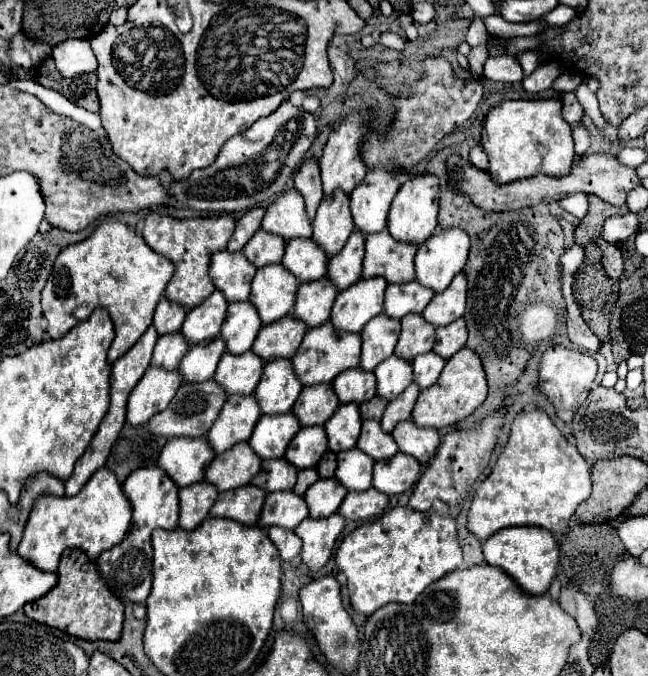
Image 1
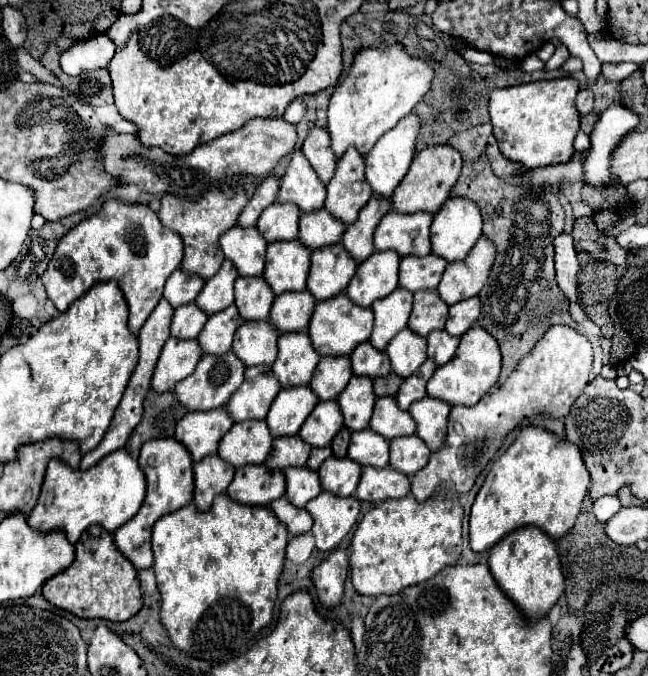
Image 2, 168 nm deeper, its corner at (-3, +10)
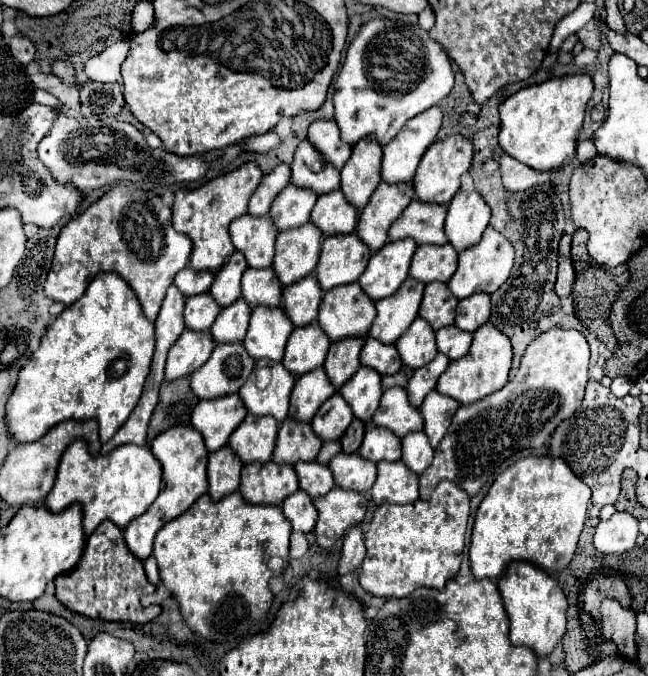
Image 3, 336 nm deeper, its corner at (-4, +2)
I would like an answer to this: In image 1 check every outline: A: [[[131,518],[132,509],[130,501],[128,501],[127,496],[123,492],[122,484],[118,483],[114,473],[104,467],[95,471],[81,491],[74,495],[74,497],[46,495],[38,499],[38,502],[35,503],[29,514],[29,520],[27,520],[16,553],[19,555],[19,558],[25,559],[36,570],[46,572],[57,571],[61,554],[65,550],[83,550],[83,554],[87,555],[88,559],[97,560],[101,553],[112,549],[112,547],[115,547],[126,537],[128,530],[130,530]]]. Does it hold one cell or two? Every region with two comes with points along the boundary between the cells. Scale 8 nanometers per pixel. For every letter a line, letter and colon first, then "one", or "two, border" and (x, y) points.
A: one

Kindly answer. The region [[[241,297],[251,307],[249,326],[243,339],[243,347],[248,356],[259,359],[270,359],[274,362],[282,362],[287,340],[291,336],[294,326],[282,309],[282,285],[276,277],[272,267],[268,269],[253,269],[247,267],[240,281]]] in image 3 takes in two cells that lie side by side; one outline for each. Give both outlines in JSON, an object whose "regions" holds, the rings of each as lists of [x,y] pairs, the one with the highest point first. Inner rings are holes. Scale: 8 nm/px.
{"regions":[[[[247,267],[240,281],[241,297],[251,309],[282,306],[282,285],[272,267]]],[[[282,306],[279,308],[255,308],[252,309],[249,326],[243,339],[243,347],[248,356],[259,359],[270,359],[274,362],[282,362],[287,340],[291,336],[294,326],[287,316],[284,316]]]]}

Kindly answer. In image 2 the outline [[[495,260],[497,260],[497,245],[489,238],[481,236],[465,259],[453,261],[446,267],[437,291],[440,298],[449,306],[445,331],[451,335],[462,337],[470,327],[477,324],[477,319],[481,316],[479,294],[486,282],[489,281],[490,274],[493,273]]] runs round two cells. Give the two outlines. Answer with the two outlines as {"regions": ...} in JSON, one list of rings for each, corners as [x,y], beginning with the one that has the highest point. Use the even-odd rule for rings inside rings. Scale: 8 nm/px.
{"regions":[[[[481,236],[465,259],[449,263],[438,284],[440,298],[448,306],[479,296],[497,260],[497,245]]],[[[479,296],[469,297],[465,301],[449,306],[445,331],[456,337],[462,337],[470,327],[477,324],[477,319],[480,316],[481,302]]]]}

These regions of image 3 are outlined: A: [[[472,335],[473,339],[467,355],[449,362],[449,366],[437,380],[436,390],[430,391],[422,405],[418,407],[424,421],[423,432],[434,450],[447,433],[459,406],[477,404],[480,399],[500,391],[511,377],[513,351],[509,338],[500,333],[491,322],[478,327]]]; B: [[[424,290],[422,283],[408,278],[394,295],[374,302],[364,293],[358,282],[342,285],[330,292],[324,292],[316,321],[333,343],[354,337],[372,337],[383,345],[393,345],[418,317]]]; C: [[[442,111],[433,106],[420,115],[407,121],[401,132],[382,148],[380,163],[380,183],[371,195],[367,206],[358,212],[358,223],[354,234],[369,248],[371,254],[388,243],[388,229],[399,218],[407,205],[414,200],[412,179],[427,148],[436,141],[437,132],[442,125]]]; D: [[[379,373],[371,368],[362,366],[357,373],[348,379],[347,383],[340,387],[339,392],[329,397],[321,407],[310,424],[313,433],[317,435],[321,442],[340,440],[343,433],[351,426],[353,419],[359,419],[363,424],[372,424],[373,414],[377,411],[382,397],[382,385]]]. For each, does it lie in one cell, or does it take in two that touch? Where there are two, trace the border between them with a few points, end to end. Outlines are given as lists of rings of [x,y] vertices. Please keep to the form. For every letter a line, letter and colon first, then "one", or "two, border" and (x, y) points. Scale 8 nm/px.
A: two, border (435, 390), (440, 394), (450, 396), (460, 405)
B: two, border (375, 302), (375, 316), (368, 330), (368, 336)
C: two, border (382, 182), (397, 183), (411, 182)
D: two, border (337, 392), (342, 396), (354, 417)

